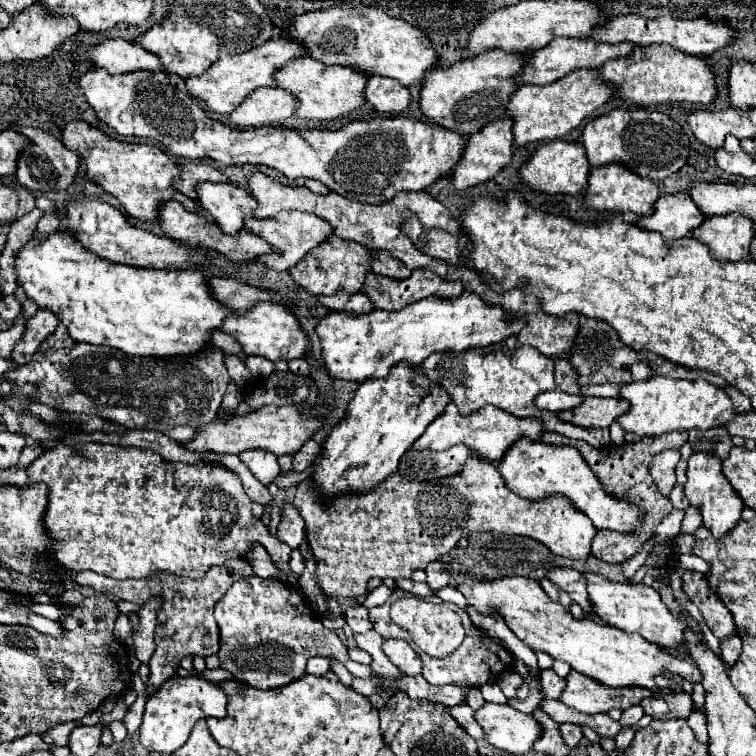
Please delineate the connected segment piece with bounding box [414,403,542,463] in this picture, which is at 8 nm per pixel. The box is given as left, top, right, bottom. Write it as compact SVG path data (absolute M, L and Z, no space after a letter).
M448 403L446 411L426 427L426 431L416 439L414 447L446 451L446 447L454 447L454 443L464 443L474 453L478 453L478 457L494 463L500 461L500 457L506 453L506 447L510 447L518 437L526 435L530 439L538 439L540 433L542 433L540 419L520 419L490 405L474 411L472 415L460 415L458 407L454 407L454 403Z

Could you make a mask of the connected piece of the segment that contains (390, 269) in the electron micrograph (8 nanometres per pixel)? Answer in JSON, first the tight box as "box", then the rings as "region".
{"box":[370,251,412,279],"region":[[[370,251],[370,267],[374,273],[394,279],[406,279],[412,273],[400,259],[394,259],[388,251]]]}

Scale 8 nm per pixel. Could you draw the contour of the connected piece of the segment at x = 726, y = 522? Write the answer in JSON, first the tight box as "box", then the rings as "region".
{"box":[684,453,744,539],"region":[[[692,453],[690,461],[688,461],[686,477],[688,477],[688,481],[684,485],[684,493],[690,501],[690,505],[700,509],[702,519],[704,519],[704,527],[708,527],[716,539],[728,535],[730,529],[736,527],[736,523],[740,521],[744,503],[742,503],[742,497],[738,497],[736,491],[730,487],[728,479],[722,475],[722,461],[718,461],[714,455]]]}

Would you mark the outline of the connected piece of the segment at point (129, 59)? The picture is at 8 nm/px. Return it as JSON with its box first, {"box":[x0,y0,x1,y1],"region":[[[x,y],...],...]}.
{"box":[88,39,164,73],"region":[[[104,39],[98,45],[92,45],[88,49],[92,55],[92,63],[96,67],[106,69],[108,73],[130,73],[138,69],[148,71],[164,71],[162,63],[156,55],[144,51],[142,47],[124,41],[124,39]]]}

